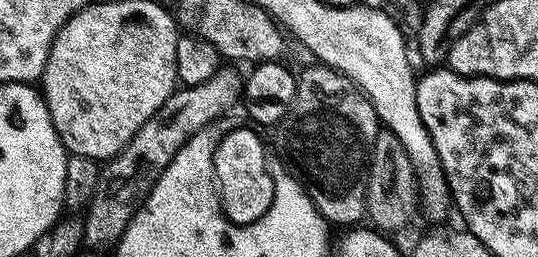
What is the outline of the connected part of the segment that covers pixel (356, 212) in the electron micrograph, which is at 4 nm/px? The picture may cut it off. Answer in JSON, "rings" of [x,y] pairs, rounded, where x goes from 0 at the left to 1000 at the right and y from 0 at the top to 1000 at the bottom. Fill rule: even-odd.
{"rings":[[[580,257],[558,280],[548,409],[513,498],[515,603],[524,619],[517,623],[559,708],[606,868],[656,891],[682,837],[690,623],[712,482],[684,370],[662,323],[613,261]]]}

